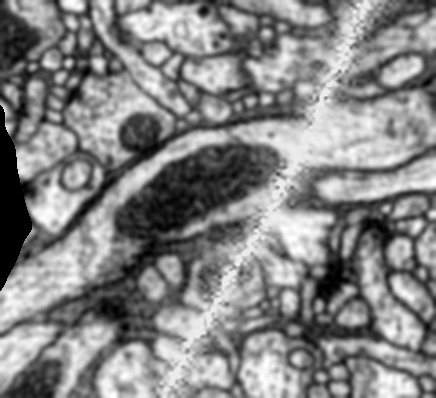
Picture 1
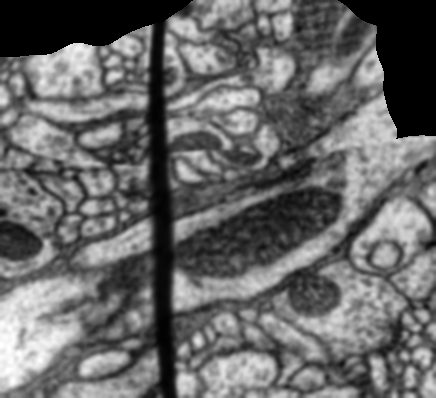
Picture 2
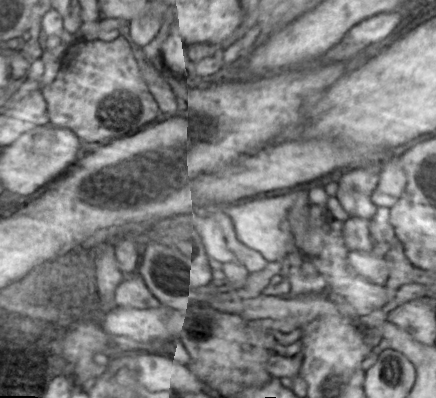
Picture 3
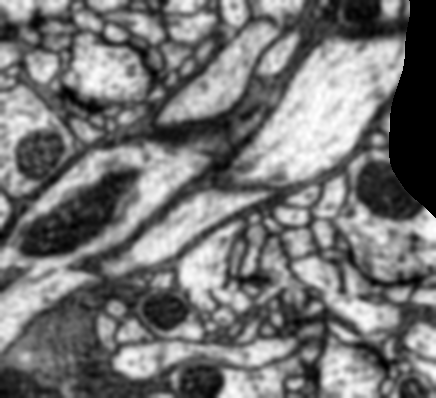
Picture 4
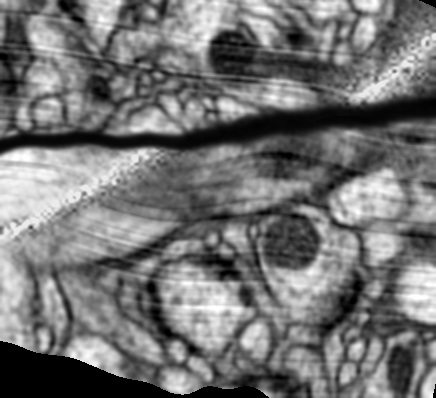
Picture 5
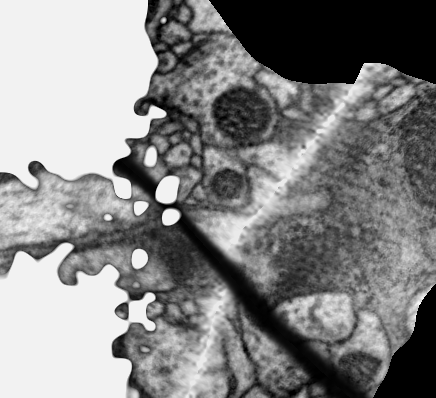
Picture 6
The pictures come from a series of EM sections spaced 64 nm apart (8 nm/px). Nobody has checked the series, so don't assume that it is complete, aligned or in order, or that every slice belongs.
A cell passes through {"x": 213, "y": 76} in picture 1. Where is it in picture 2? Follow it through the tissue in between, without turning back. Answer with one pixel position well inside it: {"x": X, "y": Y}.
{"x": 226, "y": 376}

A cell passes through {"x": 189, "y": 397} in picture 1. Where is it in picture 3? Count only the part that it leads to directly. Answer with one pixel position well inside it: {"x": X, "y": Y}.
{"x": 179, "y": 377}

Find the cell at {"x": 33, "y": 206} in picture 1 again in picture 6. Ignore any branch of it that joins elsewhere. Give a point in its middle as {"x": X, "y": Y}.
{"x": 330, "y": 316}

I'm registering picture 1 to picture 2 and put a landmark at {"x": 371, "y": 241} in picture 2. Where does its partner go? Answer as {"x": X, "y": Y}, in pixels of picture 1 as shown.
{"x": 84, "y": 189}

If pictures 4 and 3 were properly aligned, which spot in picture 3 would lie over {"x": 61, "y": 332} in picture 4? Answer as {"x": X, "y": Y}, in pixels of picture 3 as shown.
{"x": 62, "y": 278}

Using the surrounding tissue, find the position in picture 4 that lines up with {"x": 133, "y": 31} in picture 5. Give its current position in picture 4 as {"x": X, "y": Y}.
{"x": 306, "y": 360}

